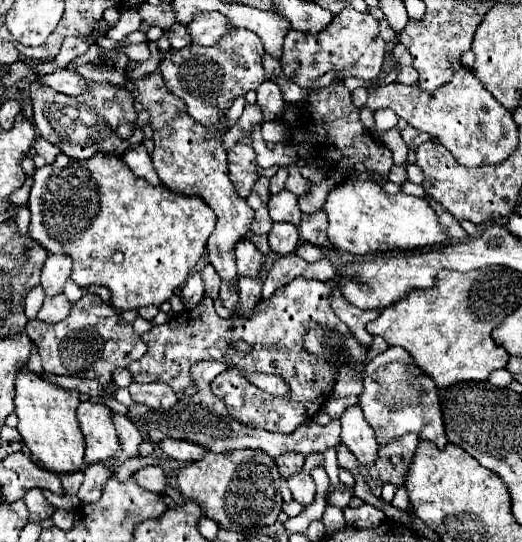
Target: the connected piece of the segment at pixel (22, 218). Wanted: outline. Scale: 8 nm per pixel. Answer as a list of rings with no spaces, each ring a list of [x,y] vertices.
[[[21,204],[19,210],[17,210],[17,226],[19,226],[21,234],[27,234],[27,230],[29,230],[29,210],[27,210],[27,204]]]

